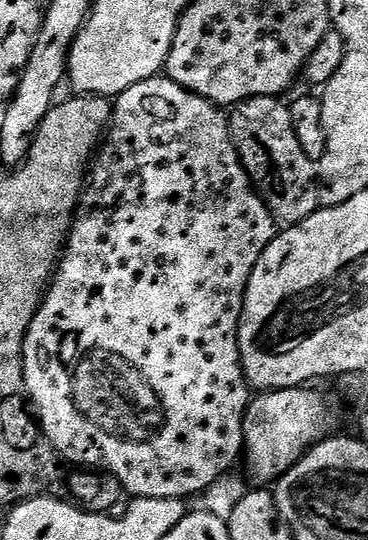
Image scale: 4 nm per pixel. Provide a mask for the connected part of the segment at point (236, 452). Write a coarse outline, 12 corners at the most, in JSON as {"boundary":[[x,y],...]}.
{"boundary":[[117,96],[24,344],[74,466],[244,452],[275,235],[227,113]]}

